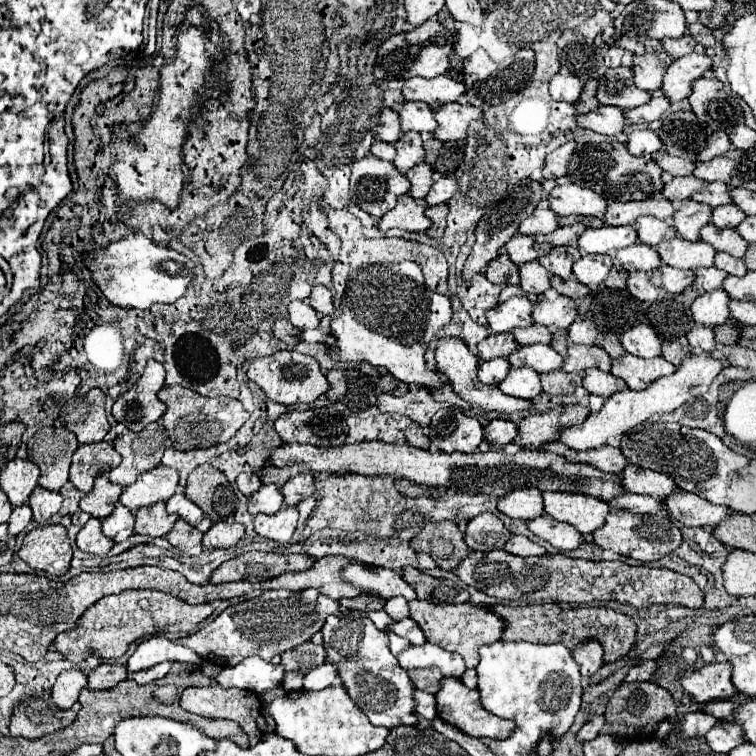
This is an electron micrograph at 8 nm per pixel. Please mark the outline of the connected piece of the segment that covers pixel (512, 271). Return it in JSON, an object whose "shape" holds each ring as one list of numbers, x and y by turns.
{"shape":[[500,253,496,259,490,261,490,265,486,267,486,277,492,283,512,283,518,285,520,277,518,277,518,265,514,265,508,257,508,253]]}

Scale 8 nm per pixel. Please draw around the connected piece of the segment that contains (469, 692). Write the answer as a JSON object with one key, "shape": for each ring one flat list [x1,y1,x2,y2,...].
{"shape":[[444,677,442,679,442,689,436,693,436,703,438,703,438,717,446,721,448,725,454,725,462,733,470,737,490,737,490,739,506,739,510,731,514,729,514,723,502,717,496,717,482,709,480,705,480,695,476,689,468,689,462,681,454,677]]}

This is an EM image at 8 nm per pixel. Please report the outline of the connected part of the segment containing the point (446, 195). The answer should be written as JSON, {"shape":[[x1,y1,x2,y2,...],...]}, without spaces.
{"shape":[[444,175,440,179,434,181,430,193,426,195,426,203,428,205,440,205,440,203,448,203,450,197,456,193,458,189,458,179,456,177,450,177,450,175]]}

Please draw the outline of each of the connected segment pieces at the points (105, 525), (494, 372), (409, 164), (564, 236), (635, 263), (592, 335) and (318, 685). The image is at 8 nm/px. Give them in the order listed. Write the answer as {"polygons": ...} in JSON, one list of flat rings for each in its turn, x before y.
{"polygons":[[[118,503,114,507,114,511,106,519,102,519,102,531,114,543,126,541,134,533,134,515,132,515,132,511]],[[492,359,492,361,486,361,478,367,478,379,482,383,490,383,490,385,498,385,506,373,510,371,510,363,508,359]],[[406,131,406,133,398,139,398,143,394,143,394,145,396,145,396,151,398,151,398,155,396,155,396,159,394,159,394,165,398,167,398,171,406,173,408,169,412,169,414,165,418,165,418,163,424,161,426,151,424,151,420,133,416,133,416,131]],[[574,223,570,227,558,227,554,233,550,235,538,235,534,237,538,243,550,243,552,247,566,247,566,245,576,245,578,237,582,235,582,231,586,229,586,225,582,223]],[[640,241,630,245,630,247,618,249,618,259,620,259,622,267,628,273,634,273,634,271,650,273,650,271,658,269,658,265,662,265,656,247,648,247,644,243,640,243]],[[576,319,570,327,568,327,568,339,572,343,580,343,580,345,594,345,598,335,598,327,594,321,584,321,584,319]],[[324,663,322,667,316,667,304,675,304,689,320,691,320,689,326,689,332,683,336,683,336,679,338,679,338,673,336,673,334,665]]]}

